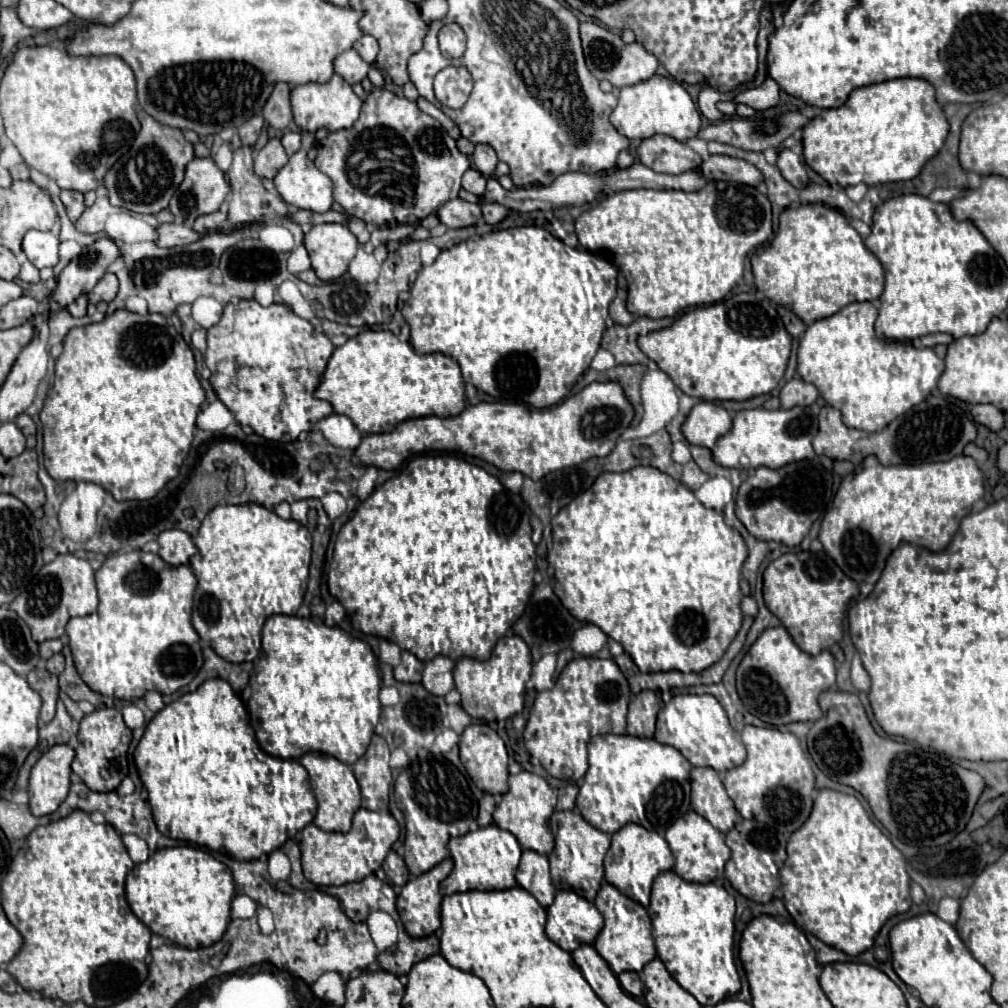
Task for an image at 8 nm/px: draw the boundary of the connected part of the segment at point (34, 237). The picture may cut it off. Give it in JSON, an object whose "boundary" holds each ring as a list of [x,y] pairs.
{"boundary":[[[30,230],[24,236],[22,252],[26,254],[28,260],[32,260],[32,264],[36,264],[36,268],[44,268],[44,266],[52,268],[60,260],[58,244],[60,244],[60,240],[52,232]]]}

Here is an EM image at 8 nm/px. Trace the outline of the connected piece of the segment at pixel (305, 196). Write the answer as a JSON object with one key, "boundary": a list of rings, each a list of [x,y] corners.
{"boundary":[[[298,150],[288,164],[274,176],[274,186],[278,190],[278,194],[282,196],[282,200],[294,208],[304,208],[310,212],[328,212],[332,208],[334,202],[334,184],[332,180],[328,180],[328,176],[324,176],[312,160],[308,160],[306,150]]]}

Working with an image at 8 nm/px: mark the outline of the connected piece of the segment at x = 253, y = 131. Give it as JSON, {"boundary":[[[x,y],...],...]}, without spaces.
{"boundary":[[[252,116],[250,120],[246,120],[240,128],[238,128],[238,134],[240,134],[240,140],[244,146],[252,146],[260,132],[262,132],[262,126],[264,126],[264,118],[262,116]]]}

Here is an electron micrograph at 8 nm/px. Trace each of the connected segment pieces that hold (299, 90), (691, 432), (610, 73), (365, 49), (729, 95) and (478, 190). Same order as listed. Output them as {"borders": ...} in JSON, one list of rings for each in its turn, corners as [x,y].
{"borders":[[[[334,74],[332,80],[326,84],[306,82],[306,84],[294,86],[290,100],[292,100],[294,122],[300,126],[300,130],[306,130],[306,132],[316,132],[320,128],[330,128],[330,130],[350,128],[358,120],[358,114],[362,108],[362,100],[354,94],[352,86],[338,74]]],[[[698,402],[688,414],[682,432],[690,444],[714,448],[716,440],[732,428],[732,414],[714,402]]],[[[582,22],[580,24],[580,36],[582,36],[582,48],[584,48],[588,70],[598,80],[606,78],[618,88],[634,86],[634,84],[640,84],[640,82],[646,82],[648,78],[652,78],[658,70],[658,58],[654,54],[646,52],[646,48],[640,42],[624,44],[620,34],[614,34],[608,28],[598,26],[596,22]]],[[[366,34],[366,36],[362,36],[362,38],[356,42],[356,48],[354,48],[354,50],[356,50],[356,52],[358,52],[366,62],[372,64],[372,62],[376,60],[378,48],[380,48],[380,46],[378,46],[378,40]]],[[[704,86],[702,92],[698,94],[700,112],[702,112],[708,120],[718,120],[718,118],[722,118],[722,114],[720,114],[718,108],[716,108],[716,102],[720,102],[720,100],[732,100],[732,98],[734,98],[734,92],[736,92],[736,90],[720,92],[720,90],[716,90],[716,88]]],[[[468,168],[462,176],[462,188],[476,196],[482,196],[484,188],[486,188],[486,178],[476,168]]]]}

